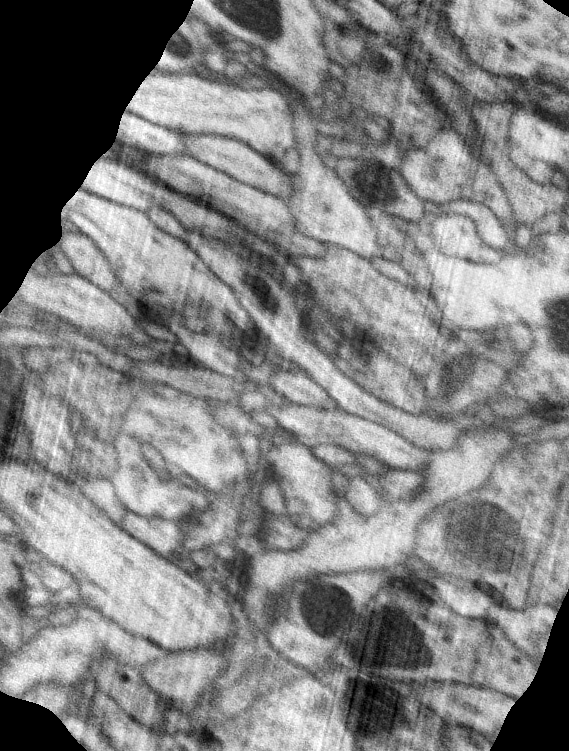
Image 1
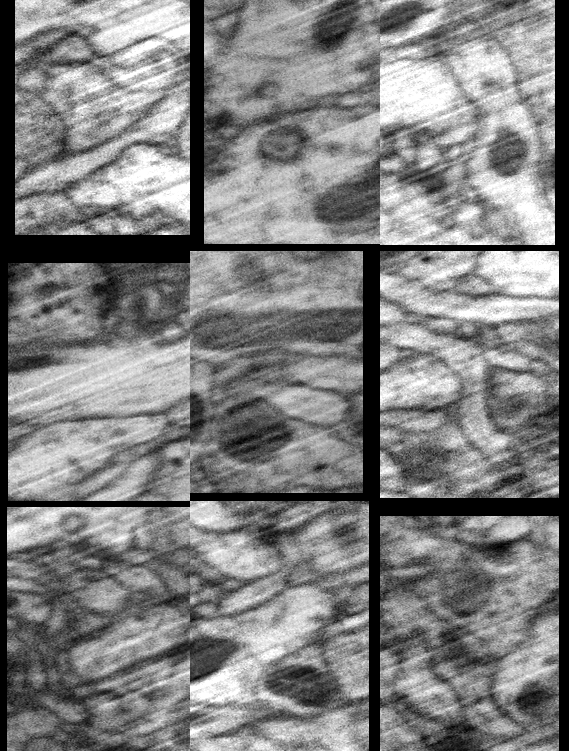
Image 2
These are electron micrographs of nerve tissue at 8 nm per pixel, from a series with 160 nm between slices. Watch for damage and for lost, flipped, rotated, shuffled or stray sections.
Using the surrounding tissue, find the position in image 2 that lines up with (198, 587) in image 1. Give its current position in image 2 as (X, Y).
(439, 125)

